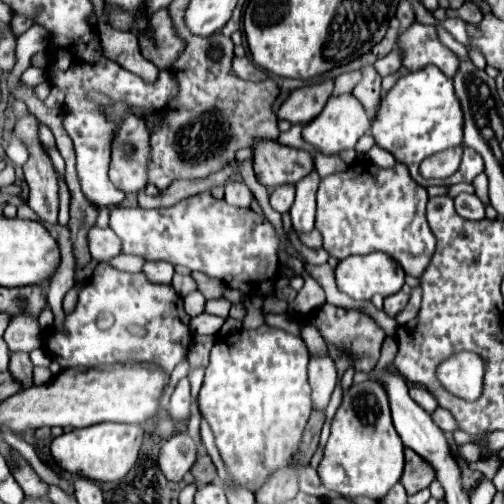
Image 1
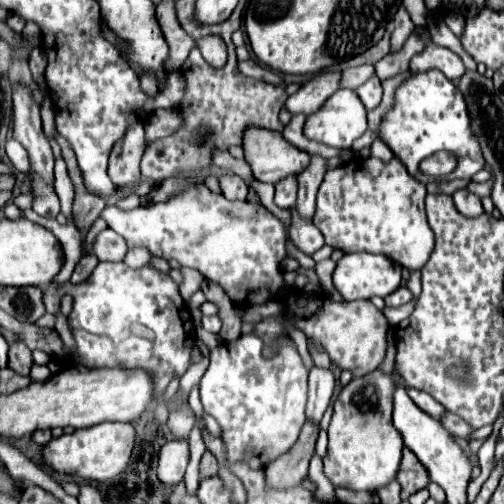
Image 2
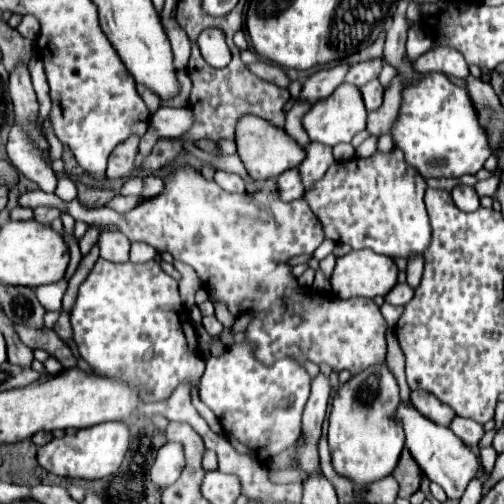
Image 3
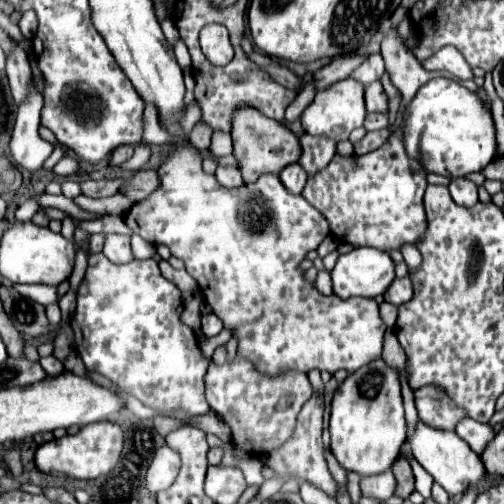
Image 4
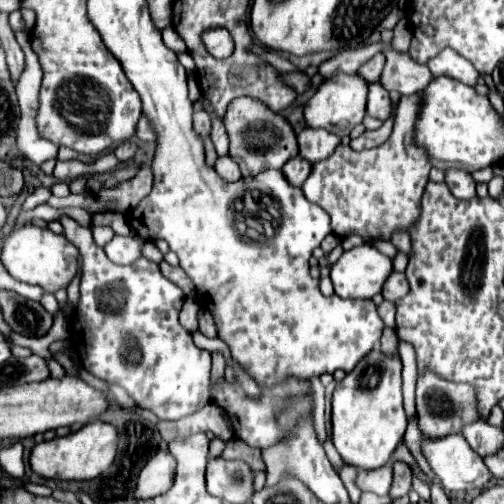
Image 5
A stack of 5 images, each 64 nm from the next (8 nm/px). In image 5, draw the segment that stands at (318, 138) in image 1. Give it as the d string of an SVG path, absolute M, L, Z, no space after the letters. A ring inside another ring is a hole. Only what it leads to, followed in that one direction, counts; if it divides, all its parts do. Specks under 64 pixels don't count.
M336 74L330 80L324 80L304 108L306 126L324 128L340 138L348 136L352 128L360 124L366 114L366 94L368 94L368 84L360 74L340 74L340 76Z

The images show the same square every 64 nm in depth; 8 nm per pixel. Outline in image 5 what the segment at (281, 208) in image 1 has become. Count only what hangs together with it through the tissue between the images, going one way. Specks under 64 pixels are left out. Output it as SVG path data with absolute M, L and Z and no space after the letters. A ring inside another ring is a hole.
M300 156L288 160L288 162L284 164L284 168L282 168L286 180L288 180L292 186L298 186L298 188L304 184L304 180L306 180L308 174L310 174L310 170L312 170L312 166L310 166L306 160L302 160Z

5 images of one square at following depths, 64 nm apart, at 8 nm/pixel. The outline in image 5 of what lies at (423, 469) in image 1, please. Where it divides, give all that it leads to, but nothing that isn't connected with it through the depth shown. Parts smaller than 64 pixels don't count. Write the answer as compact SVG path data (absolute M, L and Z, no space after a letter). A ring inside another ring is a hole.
M394 462L394 482L392 482L392 490L390 496L392 498L402 498L410 492L412 488L412 470L408 464L404 462Z

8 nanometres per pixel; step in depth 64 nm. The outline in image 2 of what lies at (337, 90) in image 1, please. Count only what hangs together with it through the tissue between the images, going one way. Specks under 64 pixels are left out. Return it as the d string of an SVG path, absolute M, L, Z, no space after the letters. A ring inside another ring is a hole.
M356 66L356 68L348 68L348 70L342 72L340 88L356 90L356 88L358 88L360 84L364 84L372 74L374 74L374 66Z

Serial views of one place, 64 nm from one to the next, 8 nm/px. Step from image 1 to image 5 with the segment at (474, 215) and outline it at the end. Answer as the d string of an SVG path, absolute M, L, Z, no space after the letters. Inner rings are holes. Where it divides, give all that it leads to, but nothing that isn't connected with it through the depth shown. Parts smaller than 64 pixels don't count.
M448 170L446 172L446 184L458 200L476 198L476 182L472 180L472 176L468 172L462 172L462 170L452 170L450 172Z

